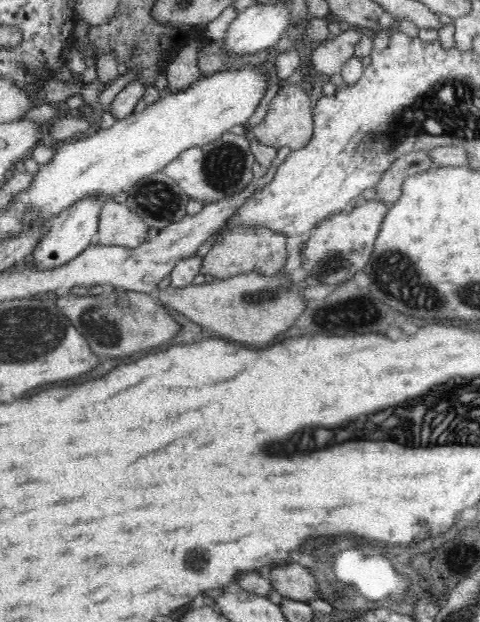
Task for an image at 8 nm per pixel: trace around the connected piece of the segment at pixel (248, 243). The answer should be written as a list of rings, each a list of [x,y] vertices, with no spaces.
[[[269,229],[252,232],[230,232],[202,257],[202,262],[199,263],[199,273],[210,274],[216,281],[254,271],[261,273],[262,276],[273,276],[278,274],[286,263],[286,257],[288,257],[286,241],[288,241],[288,237],[278,235],[278,232],[269,231]]]

